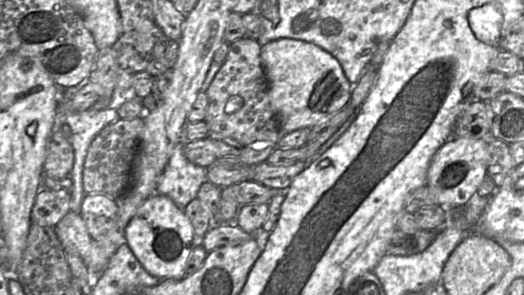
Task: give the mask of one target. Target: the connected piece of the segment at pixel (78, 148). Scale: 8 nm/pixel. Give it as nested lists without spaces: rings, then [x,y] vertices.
[[[58,105],[57,124],[59,124],[60,127],[63,124],[67,124],[70,127],[71,129],[70,143],[74,151],[73,168],[70,173],[70,178],[73,182],[71,190],[70,211],[80,214],[82,199],[85,195],[82,184],[83,166],[91,142],[105,126],[117,121],[118,119],[120,119],[120,117],[118,116],[117,109],[115,108],[110,107],[104,109],[89,108],[84,111],[59,113]]]

